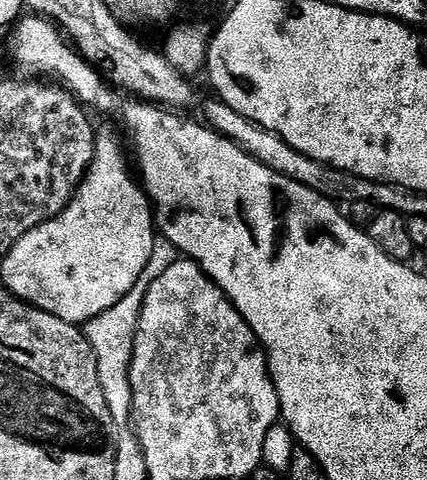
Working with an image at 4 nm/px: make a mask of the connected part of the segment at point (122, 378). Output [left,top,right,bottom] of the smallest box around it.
[84,237,179,429]

